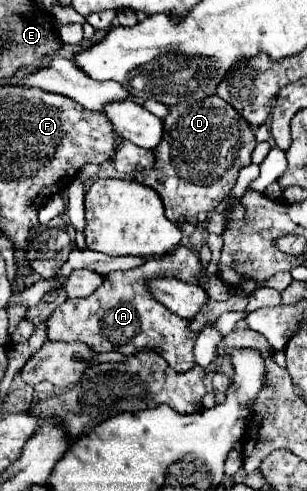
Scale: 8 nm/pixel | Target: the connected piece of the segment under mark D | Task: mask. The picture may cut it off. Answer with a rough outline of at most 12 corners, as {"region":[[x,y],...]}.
{"region":[[227,101],[175,103],[135,171],[169,221],[211,213],[257,139]]}

